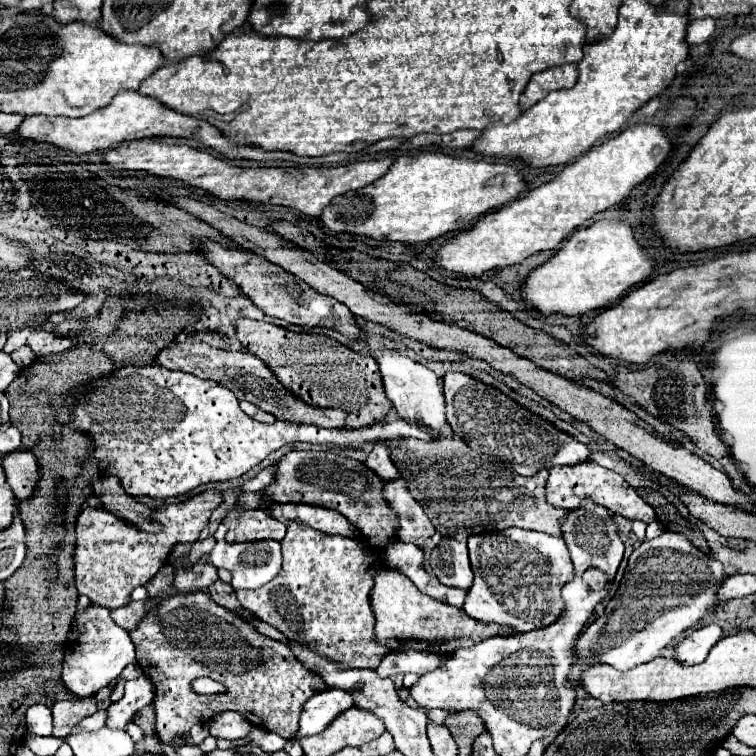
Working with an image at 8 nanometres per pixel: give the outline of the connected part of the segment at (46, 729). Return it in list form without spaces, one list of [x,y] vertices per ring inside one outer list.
[[[44,703],[28,707],[28,731],[36,735],[52,735],[52,709]]]

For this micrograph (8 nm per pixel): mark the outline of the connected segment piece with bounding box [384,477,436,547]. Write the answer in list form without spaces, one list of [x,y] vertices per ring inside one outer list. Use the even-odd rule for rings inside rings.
[[[398,477],[394,481],[388,481],[384,485],[384,497],[400,517],[398,539],[422,547],[424,539],[432,537],[436,529],[422,511],[422,507],[416,503],[416,499],[412,499],[404,479]]]

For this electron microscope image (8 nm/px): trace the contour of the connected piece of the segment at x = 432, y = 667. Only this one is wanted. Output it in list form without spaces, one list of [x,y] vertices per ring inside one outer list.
[[[392,651],[388,653],[382,663],[378,665],[380,677],[396,677],[404,673],[416,673],[426,675],[436,671],[440,667],[440,657],[434,653],[422,653],[422,651]]]

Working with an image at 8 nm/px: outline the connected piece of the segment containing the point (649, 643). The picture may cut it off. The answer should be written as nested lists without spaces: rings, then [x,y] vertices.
[[[664,531],[664,535],[652,539],[652,541],[642,541],[630,555],[626,573],[620,581],[620,587],[616,595],[608,601],[604,615],[596,619],[578,639],[574,651],[576,657],[584,659],[586,665],[592,663],[608,663],[620,671],[628,671],[636,665],[648,663],[654,657],[658,657],[670,641],[680,639],[684,633],[688,633],[690,627],[696,625],[704,615],[716,611],[718,599],[716,591],[720,589],[720,583],[724,583],[724,567],[716,563],[710,555],[694,547],[682,533],[672,533]]]

